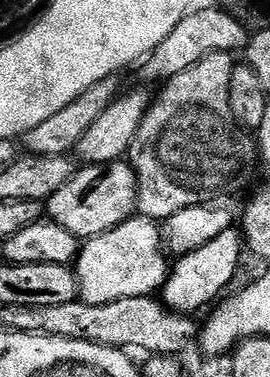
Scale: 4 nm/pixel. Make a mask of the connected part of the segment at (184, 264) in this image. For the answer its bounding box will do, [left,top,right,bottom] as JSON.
[161,226,245,314]

